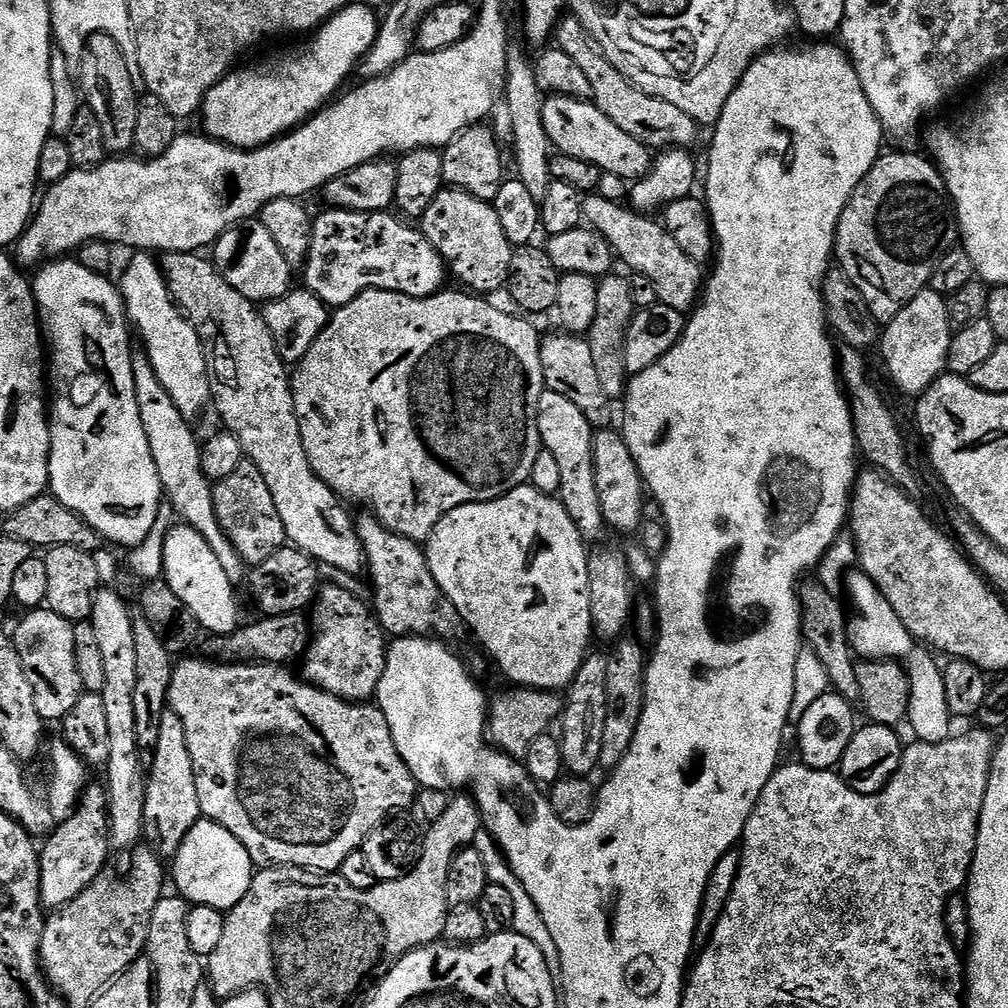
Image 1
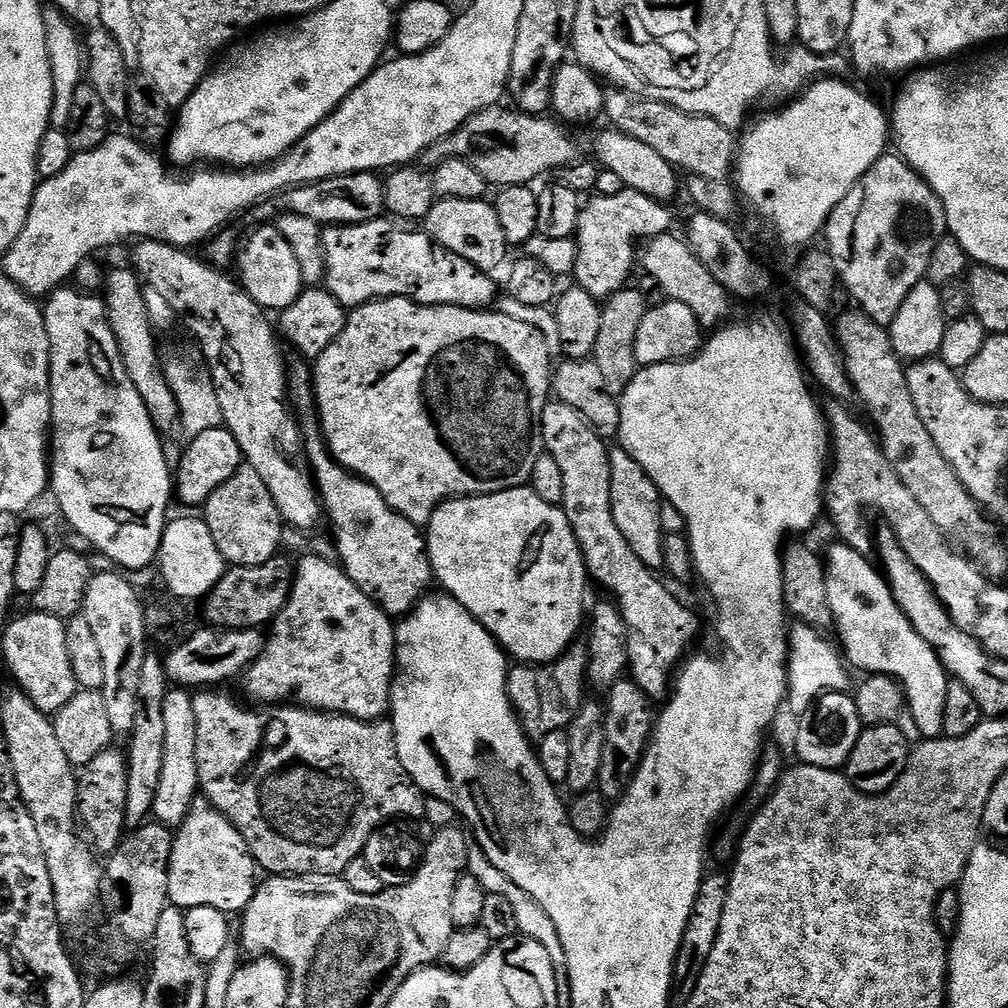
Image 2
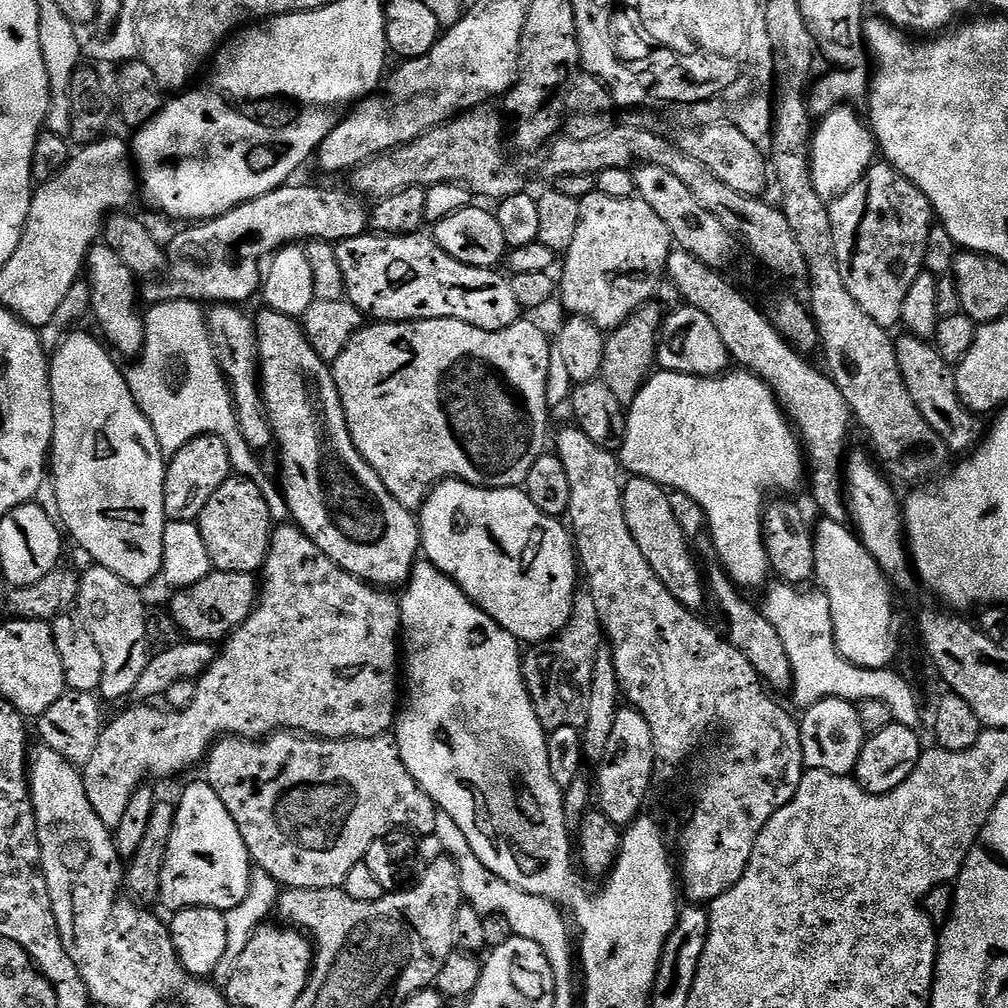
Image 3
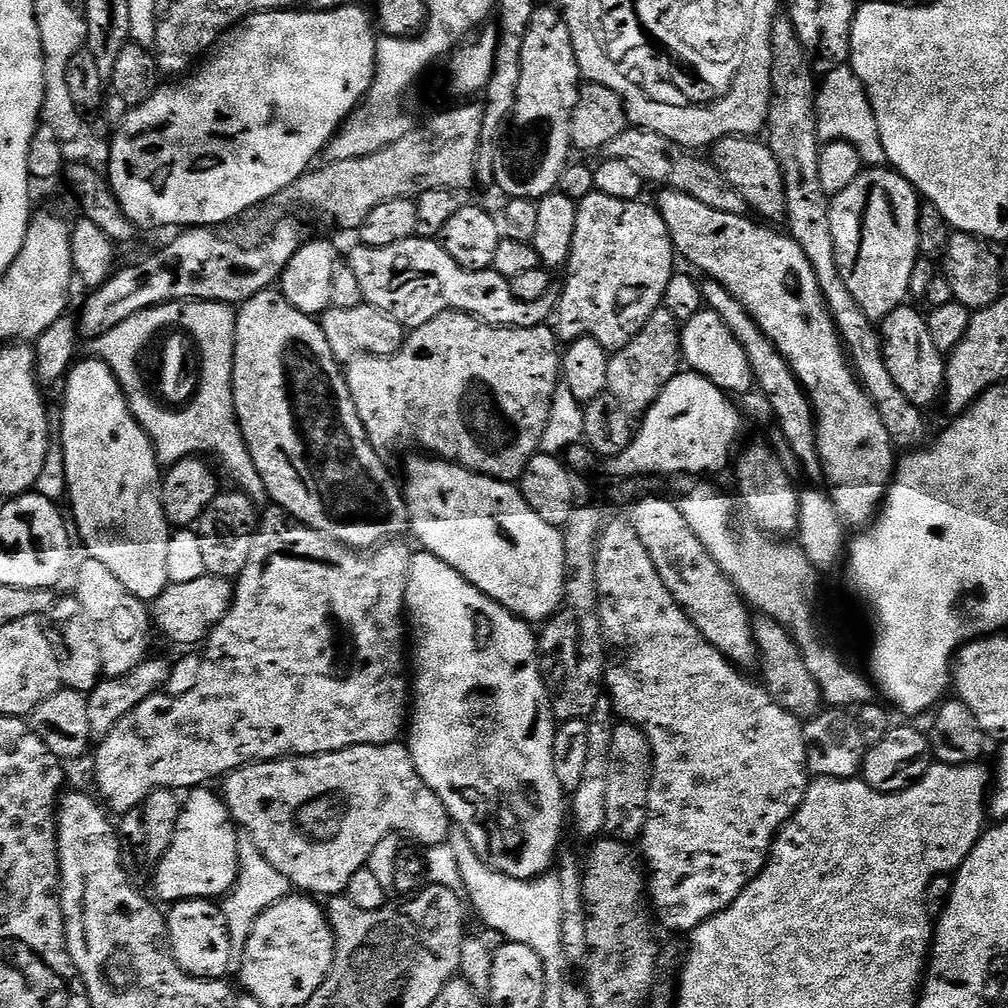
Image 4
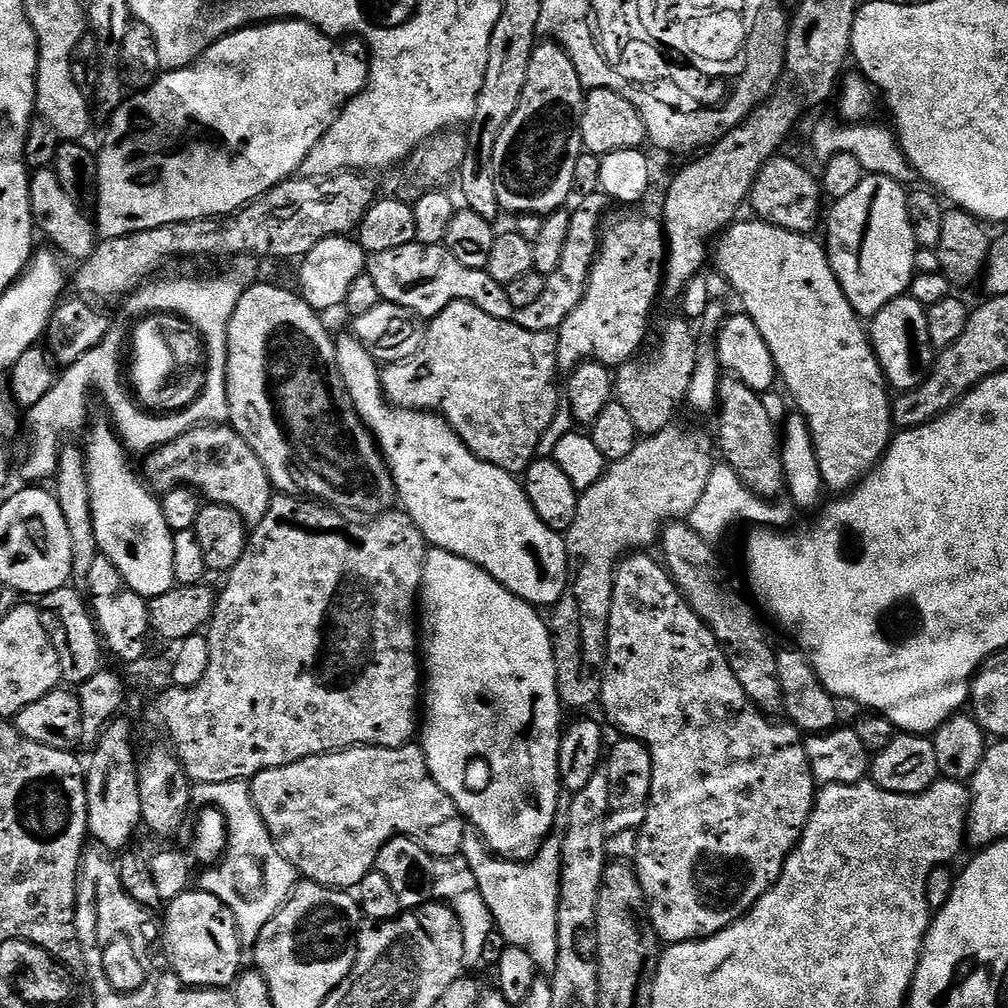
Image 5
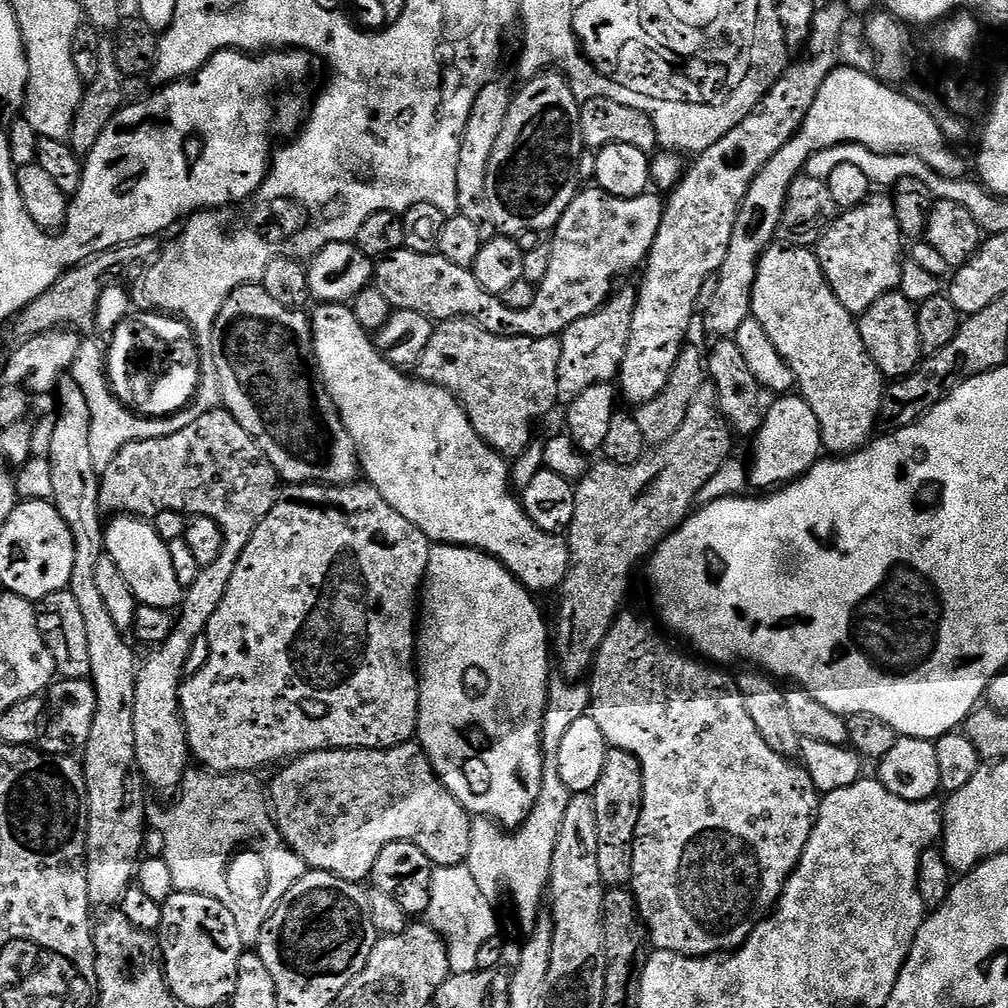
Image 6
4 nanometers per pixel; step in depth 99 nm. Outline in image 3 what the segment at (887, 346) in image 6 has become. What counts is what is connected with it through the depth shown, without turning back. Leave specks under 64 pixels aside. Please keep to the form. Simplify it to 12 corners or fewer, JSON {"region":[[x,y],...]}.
{"region":[[896,340],[898,370],[949,453],[968,454],[982,428],[956,392],[935,343]]}

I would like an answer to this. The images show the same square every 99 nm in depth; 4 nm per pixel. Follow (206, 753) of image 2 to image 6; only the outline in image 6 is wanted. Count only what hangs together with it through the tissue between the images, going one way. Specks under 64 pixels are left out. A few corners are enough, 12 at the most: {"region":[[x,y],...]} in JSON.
{"region":[[419,742],[308,752],[270,788],[309,869],[394,842],[468,859],[473,817]]}

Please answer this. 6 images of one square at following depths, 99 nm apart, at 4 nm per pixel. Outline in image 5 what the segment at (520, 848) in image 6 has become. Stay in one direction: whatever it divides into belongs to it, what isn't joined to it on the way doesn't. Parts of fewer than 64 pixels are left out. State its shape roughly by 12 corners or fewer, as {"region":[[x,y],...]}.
{"region":[[476,828],[465,858],[509,947],[557,964],[558,858],[491,852]]}

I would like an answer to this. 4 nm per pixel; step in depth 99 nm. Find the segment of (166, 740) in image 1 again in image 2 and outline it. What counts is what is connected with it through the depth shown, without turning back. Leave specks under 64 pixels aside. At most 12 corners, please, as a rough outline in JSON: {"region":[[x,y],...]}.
{"region":[[169,687],[155,823],[173,830],[200,792],[193,693]]}

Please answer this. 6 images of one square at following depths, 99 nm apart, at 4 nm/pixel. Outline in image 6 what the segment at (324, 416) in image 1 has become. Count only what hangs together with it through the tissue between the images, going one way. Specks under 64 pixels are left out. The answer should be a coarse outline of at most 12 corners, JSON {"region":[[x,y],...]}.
{"region":[[435,325],[414,366],[505,458],[558,401],[555,336]]}

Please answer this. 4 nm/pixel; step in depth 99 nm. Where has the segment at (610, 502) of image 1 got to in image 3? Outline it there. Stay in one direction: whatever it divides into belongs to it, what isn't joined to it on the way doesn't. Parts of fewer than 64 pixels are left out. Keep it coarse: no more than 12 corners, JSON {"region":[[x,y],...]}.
{"region":[[645,476],[623,485],[626,526],[650,570],[693,610],[704,574],[672,509]]}

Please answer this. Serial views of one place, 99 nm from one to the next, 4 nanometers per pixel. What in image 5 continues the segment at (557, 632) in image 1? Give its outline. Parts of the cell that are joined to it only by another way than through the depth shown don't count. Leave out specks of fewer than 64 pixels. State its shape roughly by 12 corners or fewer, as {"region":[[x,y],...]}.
{"region":[[345,334],[336,368],[433,548],[555,606],[564,536],[443,416],[394,408]]}

